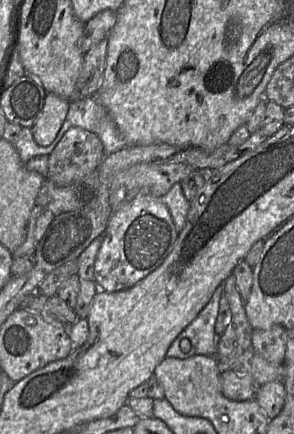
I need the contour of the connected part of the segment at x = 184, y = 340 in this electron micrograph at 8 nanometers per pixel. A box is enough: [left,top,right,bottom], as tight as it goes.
[166,282,225,359]

